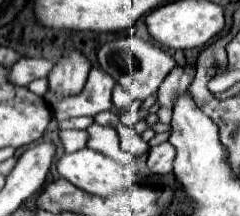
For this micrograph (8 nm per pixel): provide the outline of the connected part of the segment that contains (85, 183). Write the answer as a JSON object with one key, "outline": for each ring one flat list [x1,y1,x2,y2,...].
{"outline":[[91,148,63,154,57,160,57,172,77,188,83,188,85,192,97,196,123,192,137,182,135,174,129,168]]}

